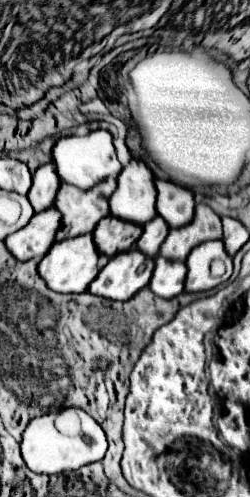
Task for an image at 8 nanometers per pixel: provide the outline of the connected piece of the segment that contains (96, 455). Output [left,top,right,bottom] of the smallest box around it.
[21,408,107,474]

